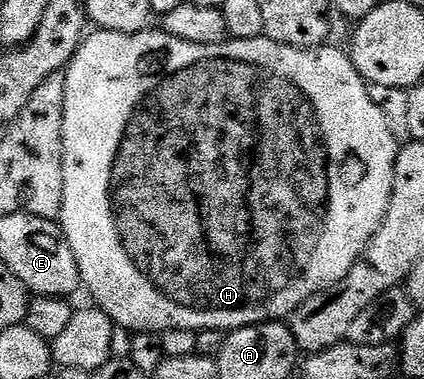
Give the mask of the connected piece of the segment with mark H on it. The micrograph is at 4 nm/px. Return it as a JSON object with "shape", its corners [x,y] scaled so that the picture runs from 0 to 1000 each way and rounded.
{"shape":[[[224,79],[189,113],[177,135],[177,150],[153,182],[149,224],[153,227],[153,259],[149,261],[149,530],[139,557],[137,594],[149,615],[172,681],[186,704],[186,734],[193,757],[205,757],[205,770],[217,781],[222,799],[257,842],[278,863],[307,868],[311,879],[354,876],[382,881],[403,865],[446,871],[455,879],[517,876],[580,865],[587,855],[625,855],[658,850],[684,836],[722,792],[769,773],[783,755],[797,755],[823,723],[823,712],[851,683],[866,644],[884,623],[903,567],[913,562],[913,546],[922,530],[922,493],[932,467],[932,414],[936,409],[936,377],[922,338],[913,330],[913,306],[884,277],[884,264],[873,253],[868,224],[861,219],[847,187],[833,174],[825,145],[800,127],[783,121],[755,121],[748,127],[696,127],[679,116],[644,111],[620,92],[597,103],[540,100],[521,113],[467,116],[465,111],[436,111],[427,100],[408,100],[396,84],[382,79],[340,79],[333,84],[248,84]]]}

